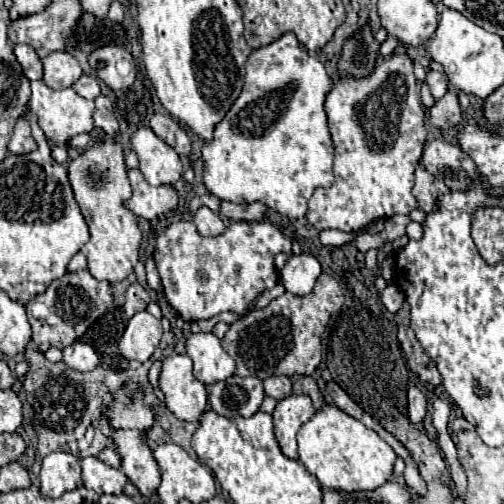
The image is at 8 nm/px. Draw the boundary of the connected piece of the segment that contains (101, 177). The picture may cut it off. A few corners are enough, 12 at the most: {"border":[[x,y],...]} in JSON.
{"border":[[100,139],[66,169],[90,227],[88,271],[114,285],[142,241],[122,145]]}

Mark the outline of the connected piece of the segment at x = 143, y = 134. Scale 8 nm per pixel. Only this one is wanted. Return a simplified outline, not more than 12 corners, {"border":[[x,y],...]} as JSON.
{"border":[[150,127],[132,135],[132,151],[150,185],[182,177],[178,153]]}

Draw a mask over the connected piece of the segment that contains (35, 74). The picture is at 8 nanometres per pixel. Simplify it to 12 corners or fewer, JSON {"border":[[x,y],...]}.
{"border":[[14,45],[26,79],[42,79],[42,61],[30,45]]}

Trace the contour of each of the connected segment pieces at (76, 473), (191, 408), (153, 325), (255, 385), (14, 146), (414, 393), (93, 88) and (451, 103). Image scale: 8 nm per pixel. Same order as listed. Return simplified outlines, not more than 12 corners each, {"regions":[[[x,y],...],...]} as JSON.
{"regions":[[[56,451],[44,457],[40,489],[46,497],[82,485],[80,461]],[[168,355],[160,369],[166,407],[196,423],[206,387],[188,355]],[[138,311],[118,343],[130,361],[148,361],[162,337],[160,321]],[[232,375],[208,387],[224,417],[250,417],[264,399],[258,377]],[[20,117],[14,125],[8,151],[24,155],[36,149],[30,125]],[[418,387],[408,389],[408,417],[412,425],[426,415],[426,397]],[[82,73],[72,85],[84,99],[96,99],[100,85],[94,77]],[[456,91],[430,109],[430,123],[444,129],[462,121]]]}

